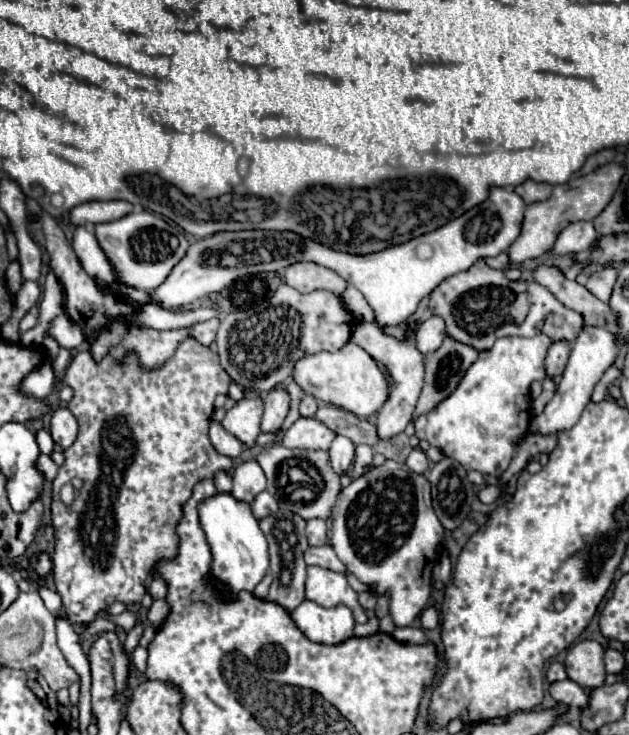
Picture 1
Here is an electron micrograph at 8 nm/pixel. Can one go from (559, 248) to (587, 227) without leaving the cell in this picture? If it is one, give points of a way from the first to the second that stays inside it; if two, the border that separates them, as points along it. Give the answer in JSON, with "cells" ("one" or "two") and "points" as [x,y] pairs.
{"cells":"one","points":[[582,241]]}

